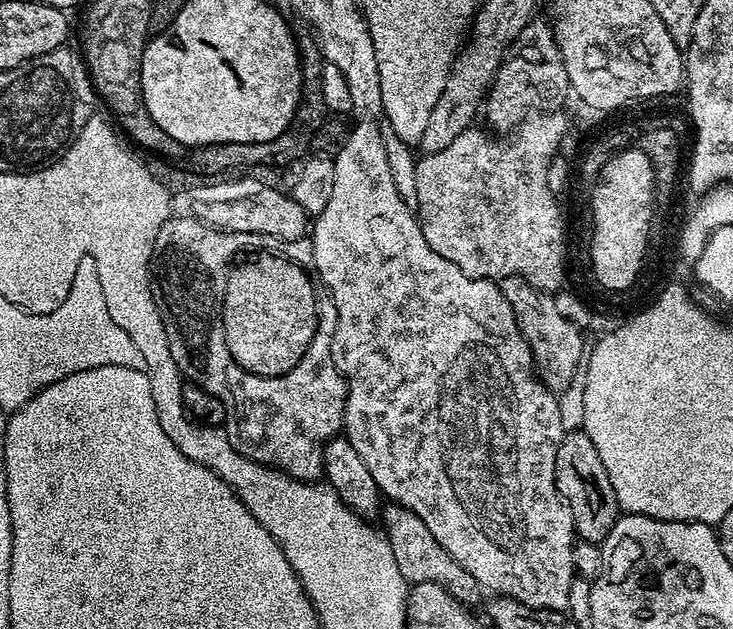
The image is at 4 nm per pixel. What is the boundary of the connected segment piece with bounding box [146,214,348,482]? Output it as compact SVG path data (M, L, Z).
M176 214L165 222L162 230L158 230L158 238L154 238L152 259L146 264L146 279L154 294L158 314L162 314L162 326L166 328L166 338L177 373L185 381L198 385L214 398L218 398L218 402L222 402L222 428L228 433L228 441L234 446L234 450L238 450L238 454L259 464L267 464L270 468L278 468L295 480L319 481L324 475L324 447L328 440L341 435L348 397L348 383L334 366L331 331L317 330L298 364L278 377L258 377L254 373L248 373L231 357L230 350L227 349L226 334L223 333L223 298L230 265L233 263L232 255L243 248L267 250L269 253L282 254L300 268L312 270L316 266L312 241L308 238L270 238L270 234L222 232L219 228L211 228L195 215L192 216Z

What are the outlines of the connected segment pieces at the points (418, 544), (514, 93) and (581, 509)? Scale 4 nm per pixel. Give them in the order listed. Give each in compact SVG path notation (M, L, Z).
M391 502L381 509L381 518L382 531L405 581L411 585L426 581L440 583L452 596L467 606L475 606L474 604L479 602L482 589L477 579L469 571L463 570L462 566L442 549L442 544L427 529L422 518L413 511Z
M533 18L524 27L522 35L514 41L515 47L520 49L501 63L486 93L487 127L497 133L511 133L533 114L563 109L564 99L570 96L566 66L562 62L562 54L556 49L552 25L547 19L540 19Z
M583 430L565 431L563 438L558 442L554 474L556 488L572 515L575 535L579 539L581 536L588 544L603 545L614 522L620 519L622 513L618 506L618 498L614 494L614 486L610 486L610 474L606 474L606 466L602 466L602 458L598 458L598 449Z

